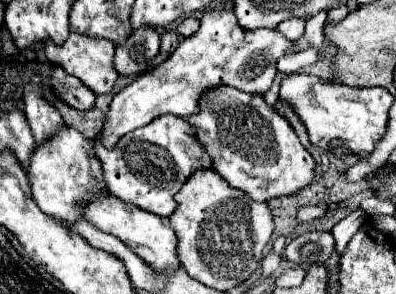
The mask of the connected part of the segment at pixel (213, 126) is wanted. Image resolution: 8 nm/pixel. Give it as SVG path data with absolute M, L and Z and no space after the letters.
M216 87L204 95L198 115L188 117L188 121L196 127L198 141L212 157L214 171L254 201L294 197L314 181L314 157L302 147L290 123L268 107L262 95Z

